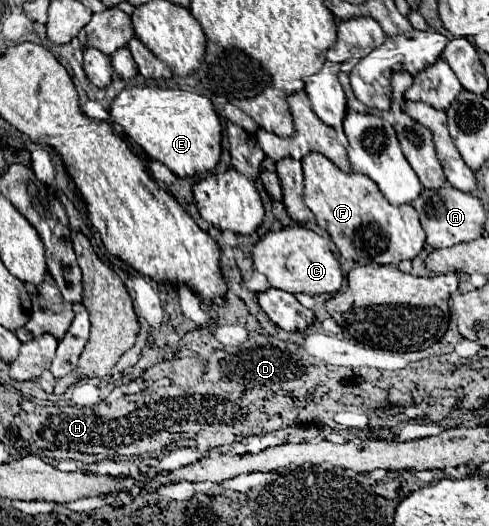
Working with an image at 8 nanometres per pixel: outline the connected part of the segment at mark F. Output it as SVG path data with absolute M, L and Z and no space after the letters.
M318 152L302 158L302 170L304 202L314 212L318 226L332 236L344 258L358 262L358 256L364 254L376 264L398 264L418 256L424 246L424 230L410 204L392 206L374 180L358 172L346 174Z

